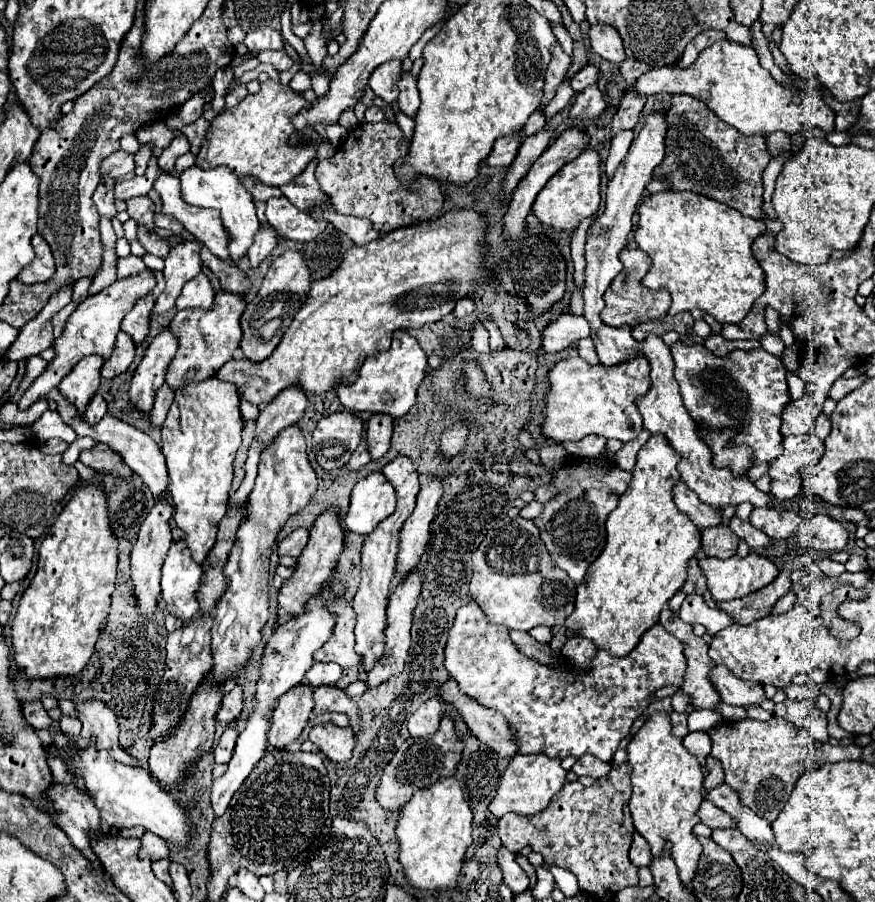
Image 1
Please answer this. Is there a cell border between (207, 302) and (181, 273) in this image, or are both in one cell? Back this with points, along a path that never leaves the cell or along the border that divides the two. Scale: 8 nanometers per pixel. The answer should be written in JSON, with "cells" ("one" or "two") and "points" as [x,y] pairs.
{"cells":"two","points":[[176,308],[176,301],[181,295],[183,286],[189,280],[202,273]]}

